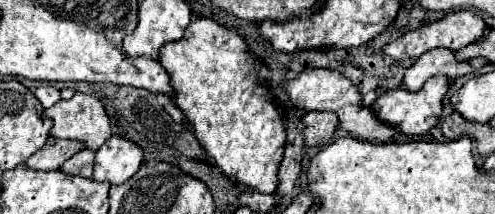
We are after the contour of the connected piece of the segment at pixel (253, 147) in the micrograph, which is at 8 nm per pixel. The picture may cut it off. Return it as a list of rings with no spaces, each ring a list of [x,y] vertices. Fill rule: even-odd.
[[[198,18],[188,24],[182,40],[168,42],[162,46],[160,64],[166,68],[166,72],[172,78],[172,86],[176,90],[174,100],[178,108],[192,122],[196,136],[204,146],[206,154],[212,158],[212,162],[226,176],[234,176],[240,184],[258,190],[262,194],[274,194],[278,188],[278,168],[284,158],[284,146],[288,142],[286,138],[288,134],[286,134],[284,118],[274,104],[274,98],[258,90],[262,86],[262,82],[258,80],[258,72],[262,64],[250,54],[244,38],[238,32],[220,26],[210,18]]]

